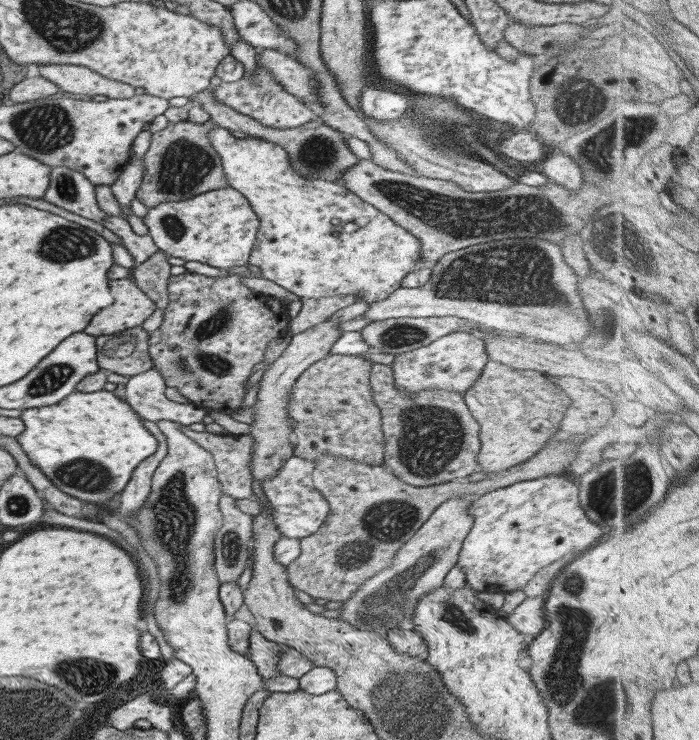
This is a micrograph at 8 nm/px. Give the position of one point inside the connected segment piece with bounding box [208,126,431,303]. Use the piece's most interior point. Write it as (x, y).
(315, 238)

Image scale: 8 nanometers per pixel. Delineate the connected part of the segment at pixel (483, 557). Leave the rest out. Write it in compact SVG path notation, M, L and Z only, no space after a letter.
M562 474L520 481L487 492L474 498L468 511L474 517L474 524L463 540L456 565L464 572L465 582L478 593L486 591L508 594L522 590L540 569L561 562L560 558L566 554L578 556L596 544L602 532L606 532L588 518L579 502L579 487Z

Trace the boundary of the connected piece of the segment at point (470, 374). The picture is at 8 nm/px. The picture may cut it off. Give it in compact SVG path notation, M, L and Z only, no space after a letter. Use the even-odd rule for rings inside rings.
M451 333L435 340L423 348L396 355L392 362L393 376L397 390L417 394L424 390L448 390L463 394L484 371L490 357L485 350L485 340L472 333Z

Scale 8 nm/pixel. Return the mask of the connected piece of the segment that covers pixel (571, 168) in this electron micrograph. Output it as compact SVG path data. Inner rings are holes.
M549 152L542 164L541 172L554 182L564 185L570 193L576 193L578 189L583 188L584 180L580 166L566 155Z

